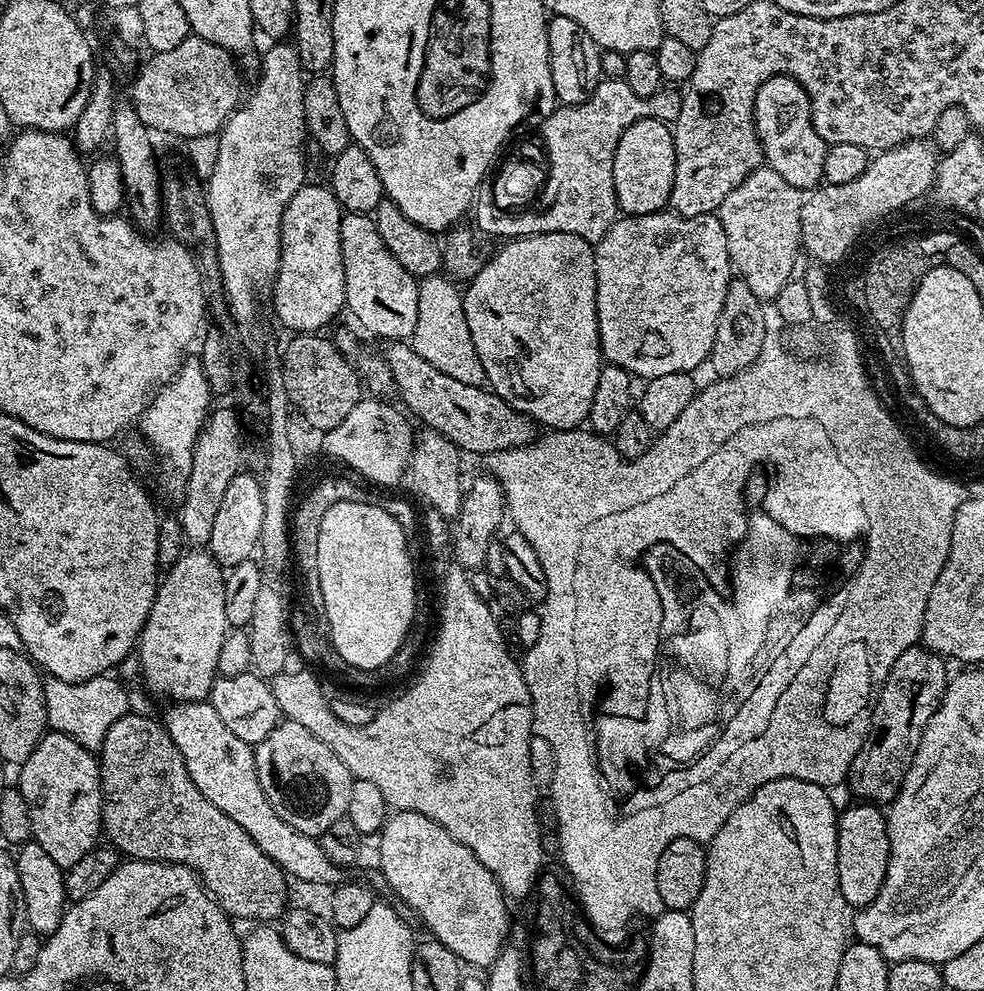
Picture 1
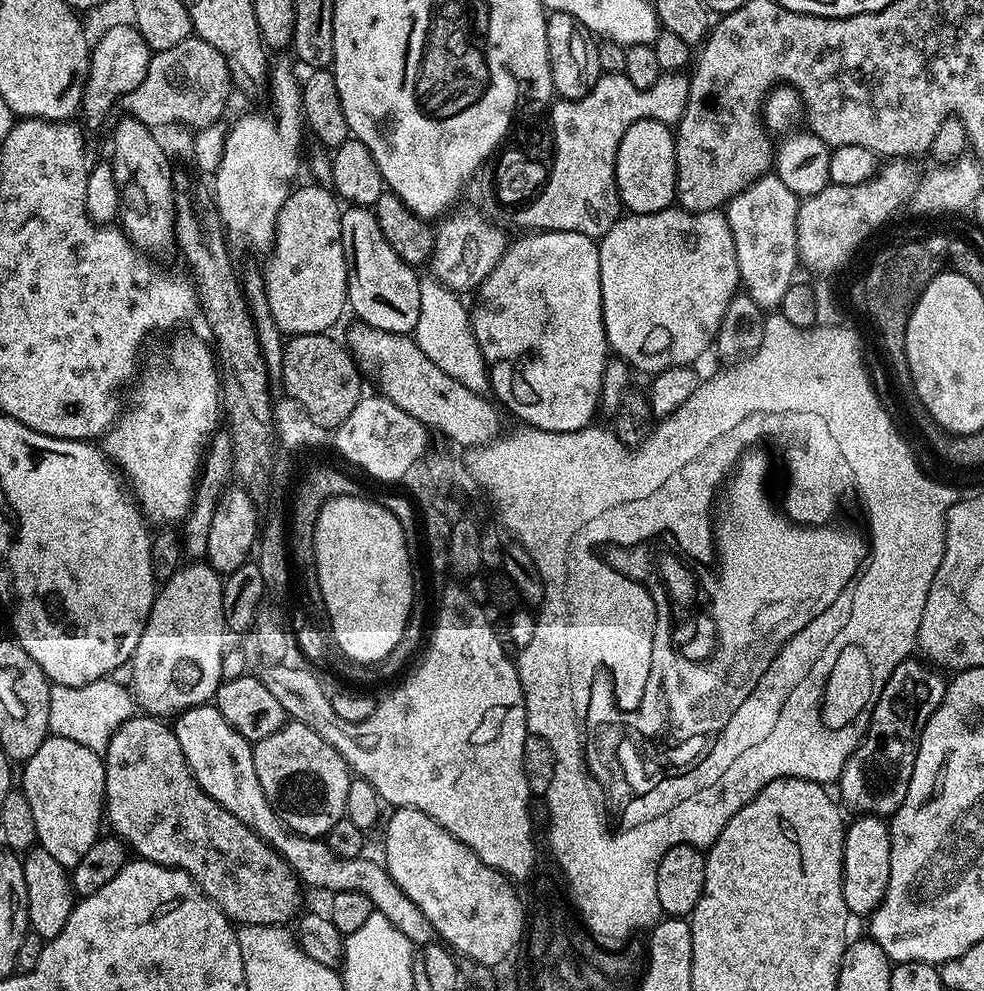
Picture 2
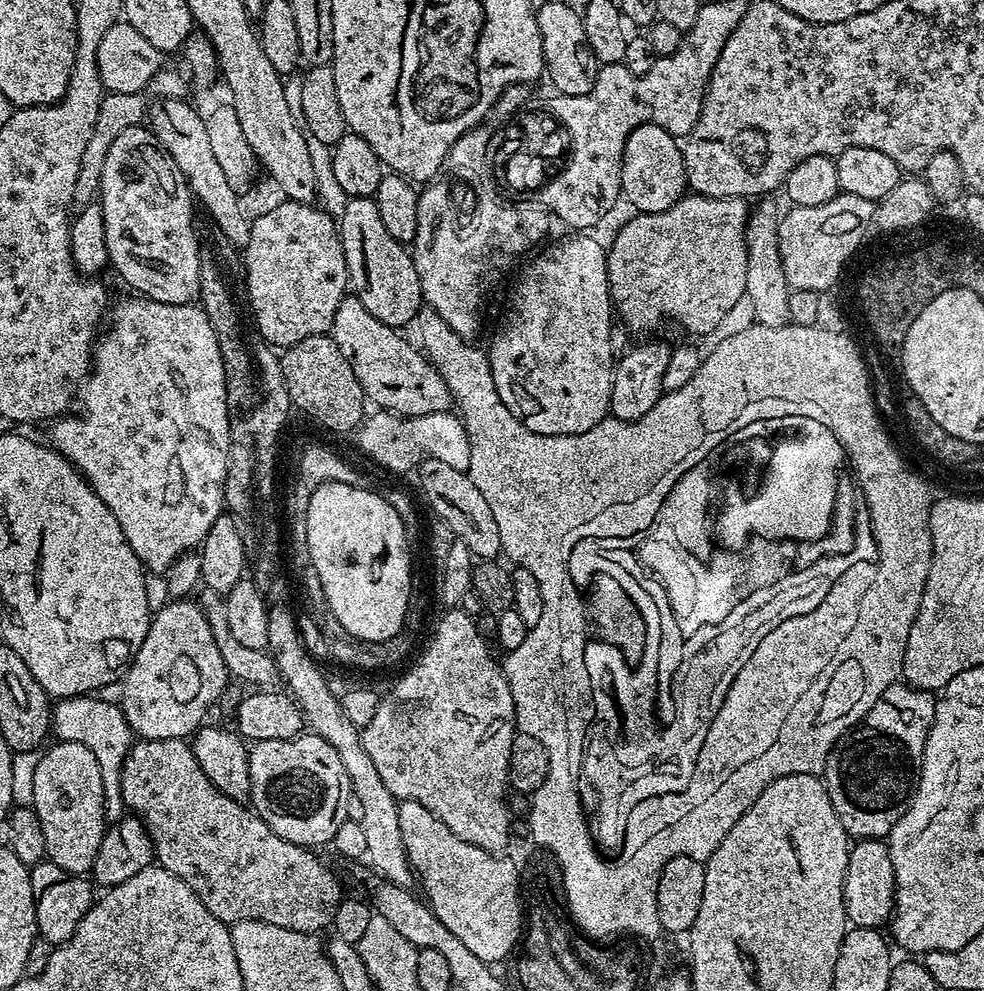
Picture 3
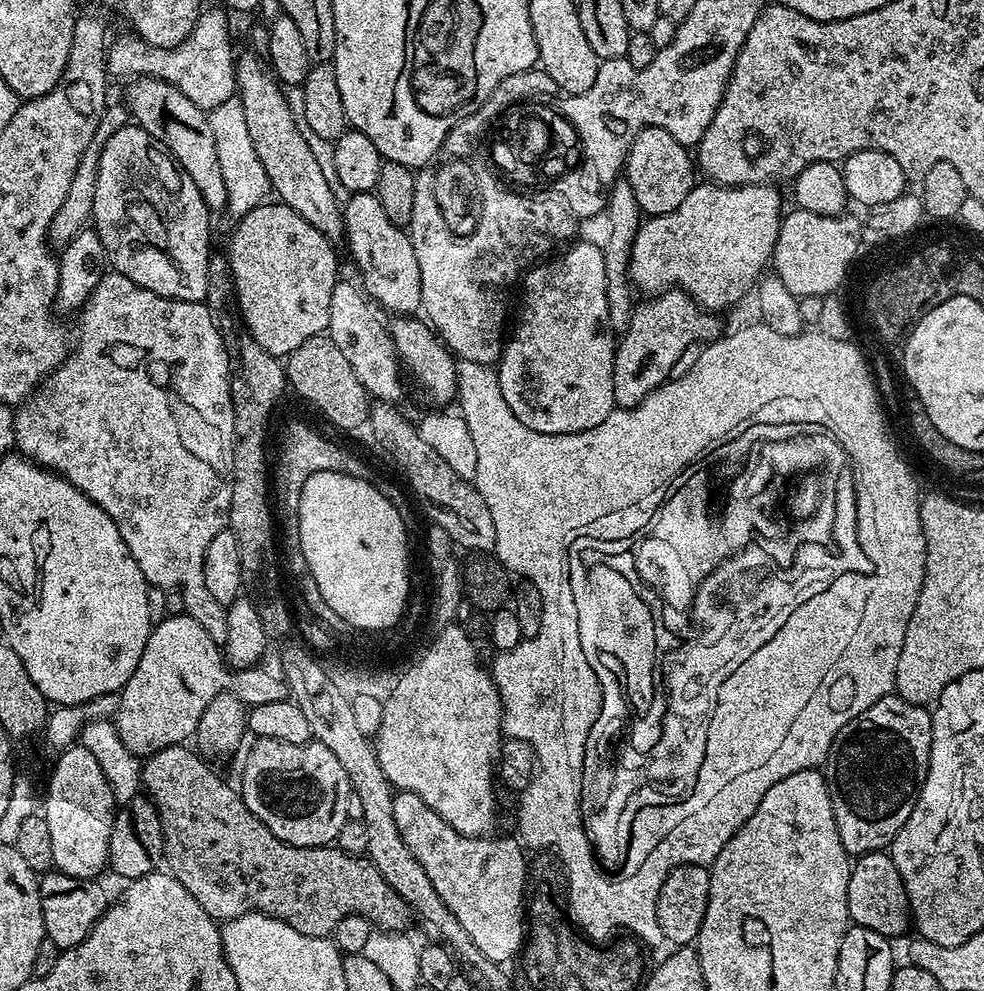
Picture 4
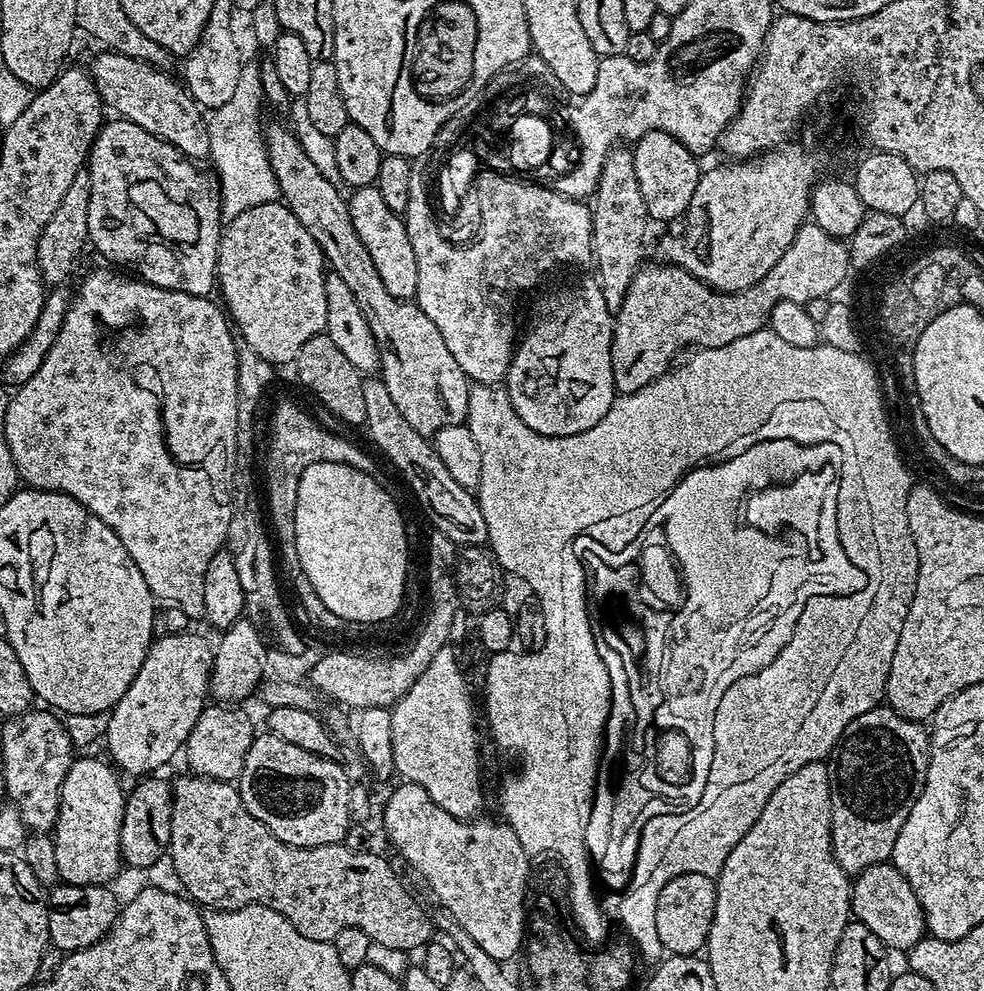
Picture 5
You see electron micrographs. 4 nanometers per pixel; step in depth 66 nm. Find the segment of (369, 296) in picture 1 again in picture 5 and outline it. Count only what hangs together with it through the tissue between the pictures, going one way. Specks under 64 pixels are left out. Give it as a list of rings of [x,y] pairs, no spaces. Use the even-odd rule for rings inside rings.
[[[375,186],[357,188],[351,195],[347,197],[350,222],[354,222],[354,230],[358,230],[358,238],[362,238],[362,246],[366,246],[378,270],[378,278],[382,278],[382,284],[394,294],[394,298],[412,300],[418,286],[418,262],[414,262],[414,246],[410,246],[410,234],[406,234],[401,213],[386,206]]]

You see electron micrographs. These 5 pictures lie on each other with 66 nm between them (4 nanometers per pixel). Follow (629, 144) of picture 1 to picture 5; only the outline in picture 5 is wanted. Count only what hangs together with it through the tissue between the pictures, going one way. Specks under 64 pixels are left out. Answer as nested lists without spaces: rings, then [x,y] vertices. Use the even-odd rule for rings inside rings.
[[[647,132],[641,140],[635,141],[632,148],[634,158],[634,174],[638,174],[638,186],[642,190],[642,199],[646,202],[646,210],[653,221],[679,221],[684,211],[690,206],[690,198],[694,198],[694,190],[700,181],[702,165],[697,157],[678,138],[665,132]]]

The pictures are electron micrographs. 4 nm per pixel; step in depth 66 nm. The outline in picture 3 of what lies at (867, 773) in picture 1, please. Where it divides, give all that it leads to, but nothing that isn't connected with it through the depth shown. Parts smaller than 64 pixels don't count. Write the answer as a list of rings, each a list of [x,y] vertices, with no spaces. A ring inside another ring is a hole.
[[[907,682],[891,684],[877,704],[865,714],[855,731],[843,741],[842,746],[833,748],[828,755],[828,765],[824,767],[822,779],[828,788],[830,802],[834,802],[834,814],[838,814],[838,822],[842,822],[849,837],[856,840],[884,840],[892,833],[898,818],[906,814],[908,803],[916,791],[916,781],[920,779],[928,727],[935,713],[933,693],[923,692]]]

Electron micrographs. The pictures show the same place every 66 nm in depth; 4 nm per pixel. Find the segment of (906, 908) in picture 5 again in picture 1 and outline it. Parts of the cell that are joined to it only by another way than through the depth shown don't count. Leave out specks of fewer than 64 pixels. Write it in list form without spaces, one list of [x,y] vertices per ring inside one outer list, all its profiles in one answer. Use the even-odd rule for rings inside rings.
[[[856,802],[853,808],[839,813],[838,823],[838,886],[842,886],[842,898],[846,898],[849,909],[859,910],[878,898],[886,878],[890,854],[888,822],[877,805]]]

